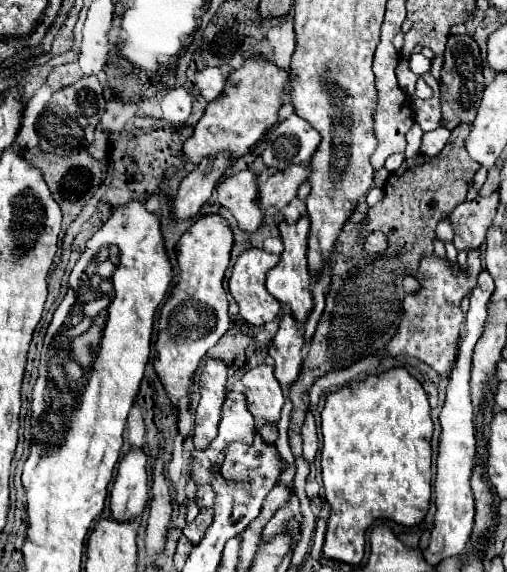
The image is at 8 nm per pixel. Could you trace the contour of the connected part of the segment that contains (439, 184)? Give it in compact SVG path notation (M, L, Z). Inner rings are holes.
M469 125L455 127L447 145L435 157L417 155L413 159L405 159L403 165L385 181L385 197L369 209L367 227L355 225L355 237L339 237L341 251L333 259L333 279L327 291L327 305L311 339L311 347L303 361L299 381L295 381L295 385L291 385L289 389L289 397L293 403L289 443L295 457L301 457L301 425L309 409L309 389L313 387L313 383L335 369L347 369L349 365L379 353L395 335L395 329L399 327L399 317L403 317L403 271L415 275L419 257L433 253L437 223L465 201L467 185L473 179L475 171L481 167L477 161L469 159L467 151L463 149L463 137L467 137L469 129ZM375 229L387 233L389 247L379 253L379 257L365 257L363 241L367 233Z

